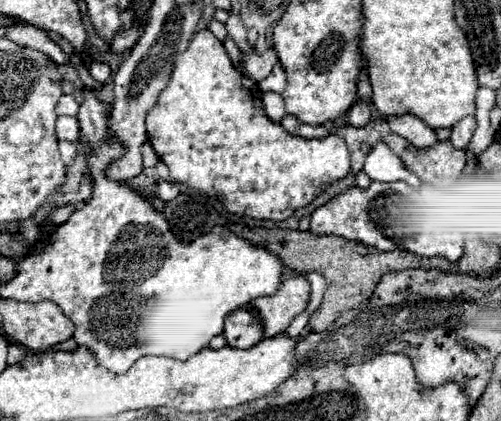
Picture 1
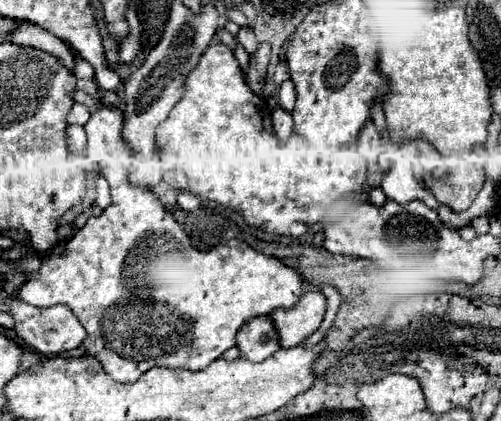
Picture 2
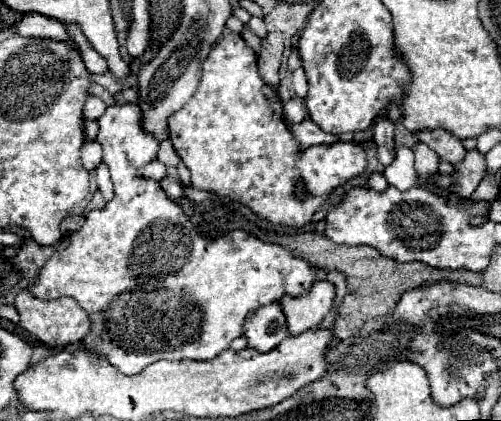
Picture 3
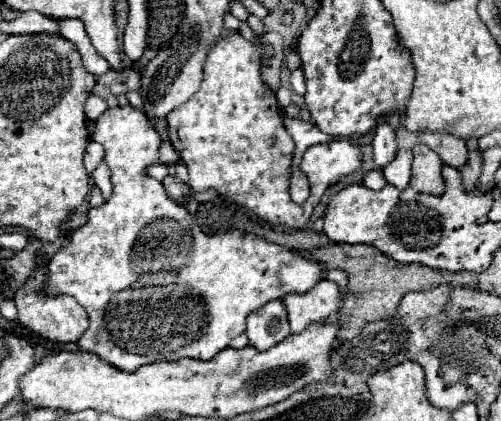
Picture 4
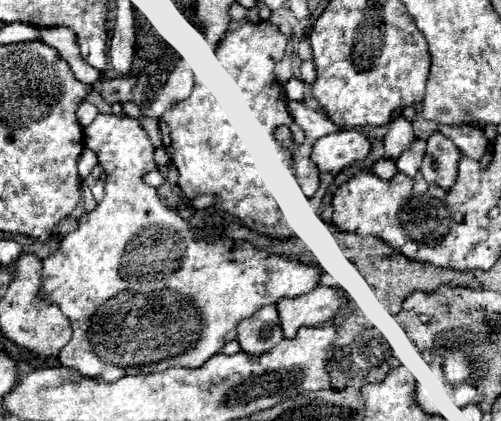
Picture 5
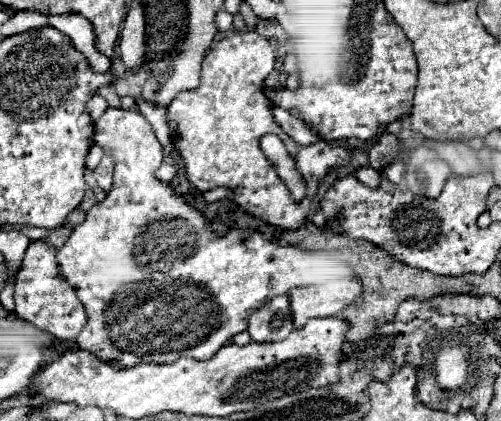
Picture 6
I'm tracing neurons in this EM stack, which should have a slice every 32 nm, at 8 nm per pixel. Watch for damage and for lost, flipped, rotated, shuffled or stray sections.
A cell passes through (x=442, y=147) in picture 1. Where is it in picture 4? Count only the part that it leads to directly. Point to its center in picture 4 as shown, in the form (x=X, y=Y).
(x=471, y=171)

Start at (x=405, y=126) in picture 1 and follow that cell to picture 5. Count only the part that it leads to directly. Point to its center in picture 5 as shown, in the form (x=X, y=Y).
(x=471, y=141)

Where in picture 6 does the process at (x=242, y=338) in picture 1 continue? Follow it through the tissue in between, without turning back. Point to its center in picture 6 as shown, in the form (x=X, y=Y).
(x=273, y=324)

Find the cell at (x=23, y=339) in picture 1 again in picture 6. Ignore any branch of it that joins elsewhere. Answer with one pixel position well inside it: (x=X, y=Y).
(x=44, y=300)

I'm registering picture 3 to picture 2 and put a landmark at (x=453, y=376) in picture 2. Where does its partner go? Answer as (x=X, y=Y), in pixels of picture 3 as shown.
(x=460, y=363)

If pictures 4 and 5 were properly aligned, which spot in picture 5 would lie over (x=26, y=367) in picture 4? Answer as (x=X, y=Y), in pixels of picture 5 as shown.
(x=5, y=384)

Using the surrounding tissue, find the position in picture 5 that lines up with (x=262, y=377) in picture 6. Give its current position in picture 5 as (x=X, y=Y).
(x=253, y=384)

